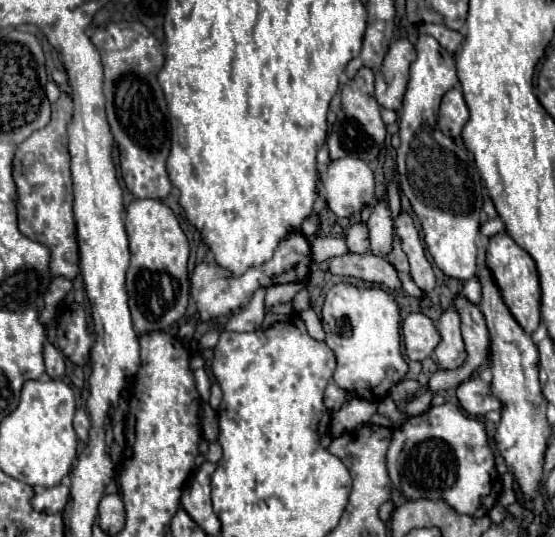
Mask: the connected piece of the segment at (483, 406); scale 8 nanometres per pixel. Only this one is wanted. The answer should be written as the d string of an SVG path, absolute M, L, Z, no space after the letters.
M473 377L457 387L457 399L461 407L471 415L479 417L489 411L499 411L499 401L491 395L489 383L483 383L479 377Z

